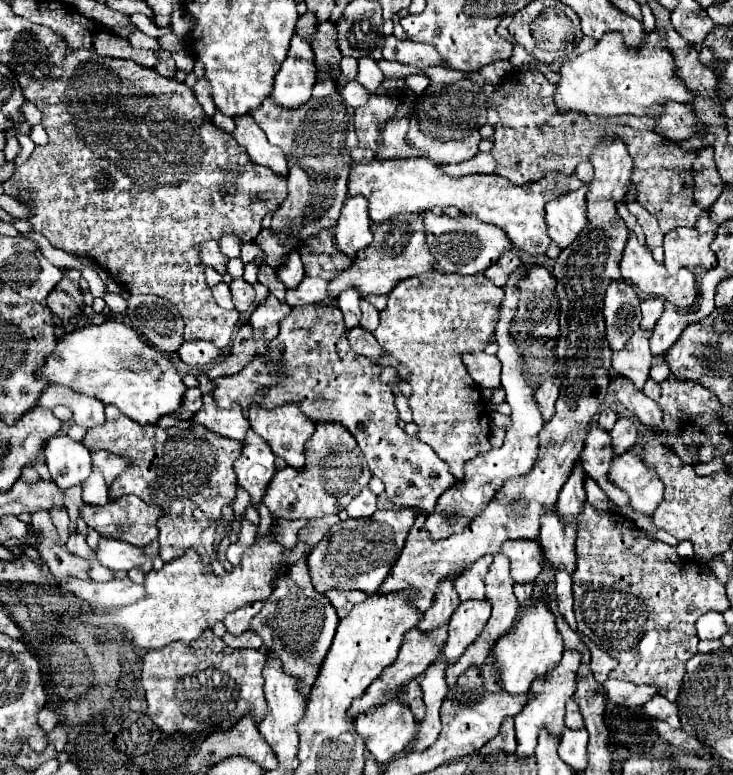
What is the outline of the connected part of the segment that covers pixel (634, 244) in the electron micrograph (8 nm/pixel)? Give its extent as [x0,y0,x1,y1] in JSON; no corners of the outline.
[620,234,696,308]

